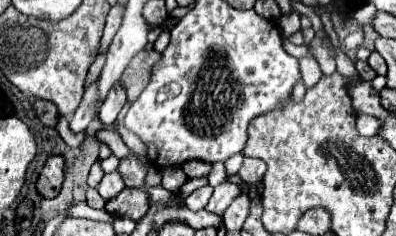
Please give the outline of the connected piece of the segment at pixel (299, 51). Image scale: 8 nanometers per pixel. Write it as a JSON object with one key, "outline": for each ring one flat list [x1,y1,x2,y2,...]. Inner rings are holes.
{"outline":[[282,37,282,47,284,47,284,51,286,51,286,53,290,53,290,55,292,55,292,57,296,57,296,59,300,59,300,57,304,57,304,55,308,55,308,53,310,53,306,45,296,47,296,45,292,45,286,37]]}

